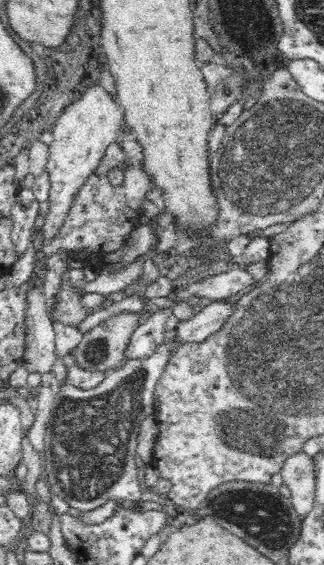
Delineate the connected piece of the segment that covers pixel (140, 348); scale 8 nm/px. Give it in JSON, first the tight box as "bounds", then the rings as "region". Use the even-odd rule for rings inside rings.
{"bounds":[120,308,172,362],"region":[[[160,308],[154,314],[150,314],[130,336],[128,346],[124,350],[124,358],[120,361],[126,362],[130,358],[143,359],[151,356],[167,339],[164,328],[170,316],[172,316],[172,308]]]}

